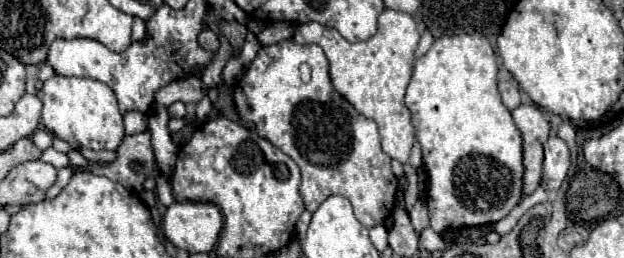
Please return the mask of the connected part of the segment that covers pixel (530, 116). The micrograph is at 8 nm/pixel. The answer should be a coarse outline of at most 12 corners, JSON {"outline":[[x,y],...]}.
{"outline":[[535,104],[511,112],[523,134],[523,196],[541,184],[549,122]]}

